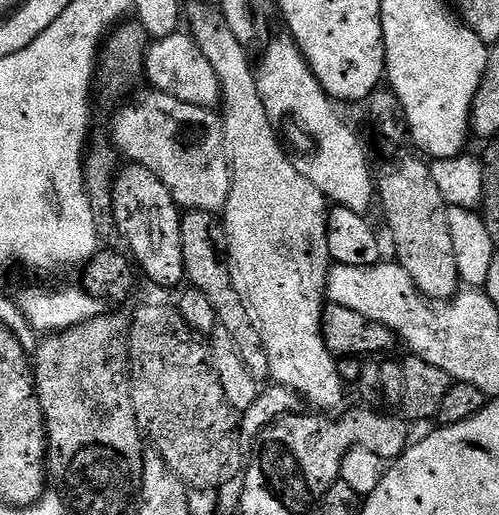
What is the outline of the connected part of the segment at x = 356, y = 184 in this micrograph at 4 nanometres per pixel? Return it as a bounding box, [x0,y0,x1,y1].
[256,35,375,215]

